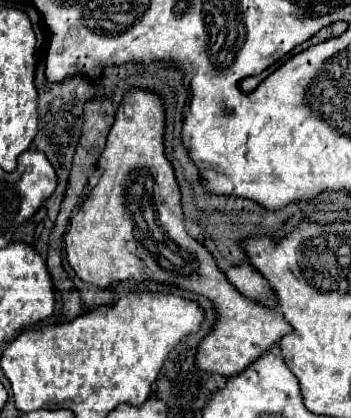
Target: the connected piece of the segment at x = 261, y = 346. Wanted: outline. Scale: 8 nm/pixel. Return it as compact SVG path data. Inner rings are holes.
M130 91L118 107L116 121L108 133L106 147L98 159L100 179L70 219L68 233L64 235L66 255L76 275L94 287L104 289L114 281L126 281L128 277L134 277L136 281L152 279L152 281L172 283L208 297L216 305L218 321L214 331L202 339L196 355L196 365L208 373L234 377L242 373L246 367L250 367L250 363L256 361L260 355L268 353L274 345L278 345L284 335L292 333L292 325L284 319L282 313L276 313L276 309L264 307L238 293L234 285L226 279L226 275L218 269L216 259L210 255L210 251L188 235L182 223L180 189L172 165L164 155L162 133L164 133L164 113L160 99L148 91Z

